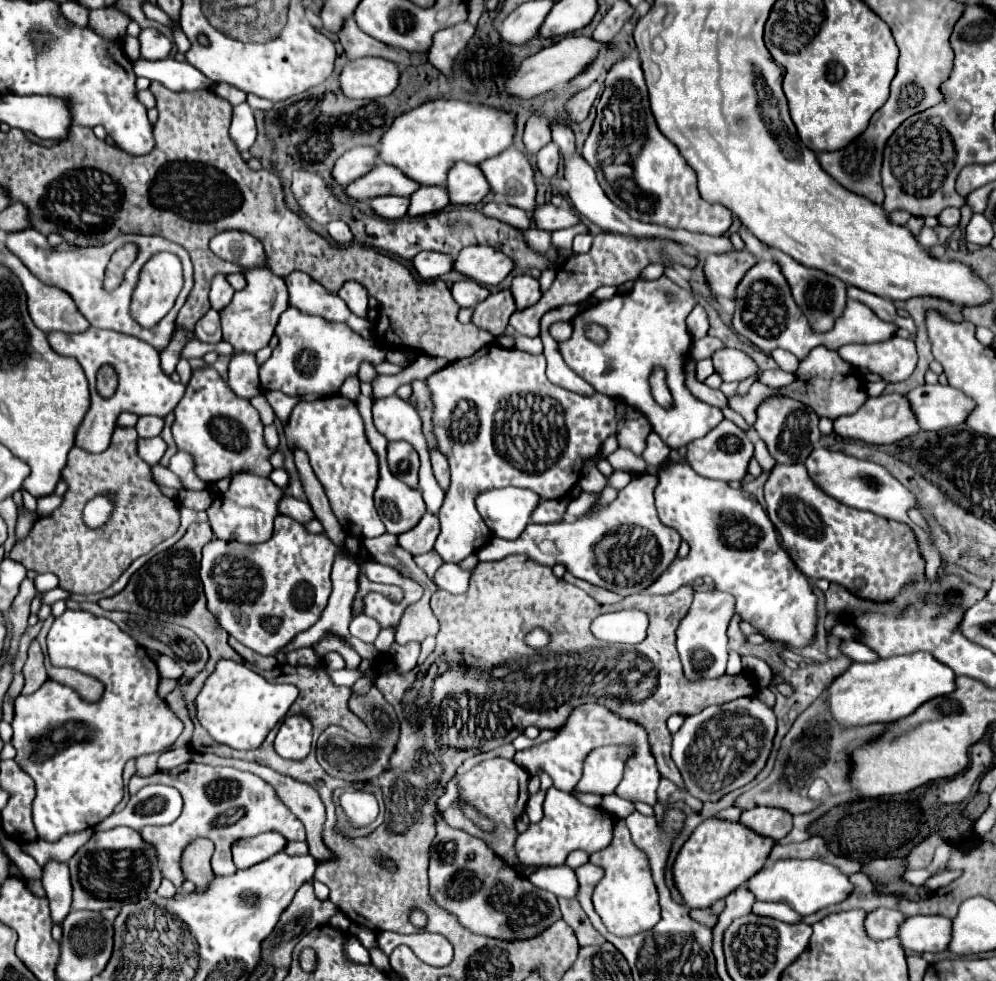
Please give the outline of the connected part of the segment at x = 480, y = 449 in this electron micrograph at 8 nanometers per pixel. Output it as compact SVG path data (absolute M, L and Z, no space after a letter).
M487 344L485 348L479 348L473 356L465 358L465 360L457 360L457 362L451 362L447 364L447 368L431 374L427 378L427 384L429 384L429 390L433 394L433 404L435 404L435 416L433 416L433 424L435 424L435 436L437 436L437 446L439 450L447 456L449 460L449 466L451 466L451 486L449 486L449 492L445 496L445 502L439 510L439 520L441 520L441 534L435 542L435 550L437 554L443 558L443 562L461 562L463 558L467 558L469 554L475 554L481 546L485 546L491 538L491 532L485 524L483 518L476 509L475 496L483 490L491 490L491 488L505 488L505 486L517 486L517 488L527 488L527 490L533 490L537 492L543 500L557 500L557 498L563 498L565 494L571 492L571 488L579 482L581 478L581 472L583 472L583 464L585 460L593 458L599 448L601 448L601 442L613 434L617 430L617 420L615 420L615 400L609 398L609 396L603 396L603 394L593 394L593 396L579 396L579 394L573 394L569 390L563 390L555 384L549 384L547 376L545 376L545 356L533 356L533 354L527 354L527 352L521 352L521 350L507 350L507 348L501 348L499 344Z

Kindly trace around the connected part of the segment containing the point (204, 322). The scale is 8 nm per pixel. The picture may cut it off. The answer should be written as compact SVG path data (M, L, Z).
M209 310L197 324L195 324L195 336L201 342L217 344L221 342L221 324L219 324L219 312Z

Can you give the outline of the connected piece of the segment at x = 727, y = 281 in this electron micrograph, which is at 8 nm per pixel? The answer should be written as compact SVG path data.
M735 250L725 254L709 254L705 262L705 276L709 282L709 288L717 296L735 296L735 288L741 280L741 276L757 262L753 254L747 250Z

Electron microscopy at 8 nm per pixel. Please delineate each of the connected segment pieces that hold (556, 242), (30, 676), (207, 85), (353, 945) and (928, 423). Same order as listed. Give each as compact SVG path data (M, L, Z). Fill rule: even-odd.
M577 224L577 226L567 228L567 230L557 230L557 232L551 234L553 236L553 248L571 249L573 238L577 234L585 234L585 232L587 232L587 226L585 224Z
M33 640L29 646L29 658L23 666L25 688L21 694L33 694L33 692L37 692L37 688L41 688L41 684L45 684L49 680L45 666L43 666L43 660L45 660L45 656L41 652L41 646L37 640Z
M175 58L167 60L137 60L133 62L135 74L149 78L151 82L159 82L165 88L173 92L183 90L213 90L215 82L205 78L197 68L193 68L189 62L177 62Z
M349 936L349 938L347 938L345 952L347 952L347 956L349 956L353 962L359 962L359 964L371 964L369 952L361 946L361 942L359 942L355 936Z
M923 384L907 394L923 430L941 430L963 424L973 410L973 400L951 386Z

